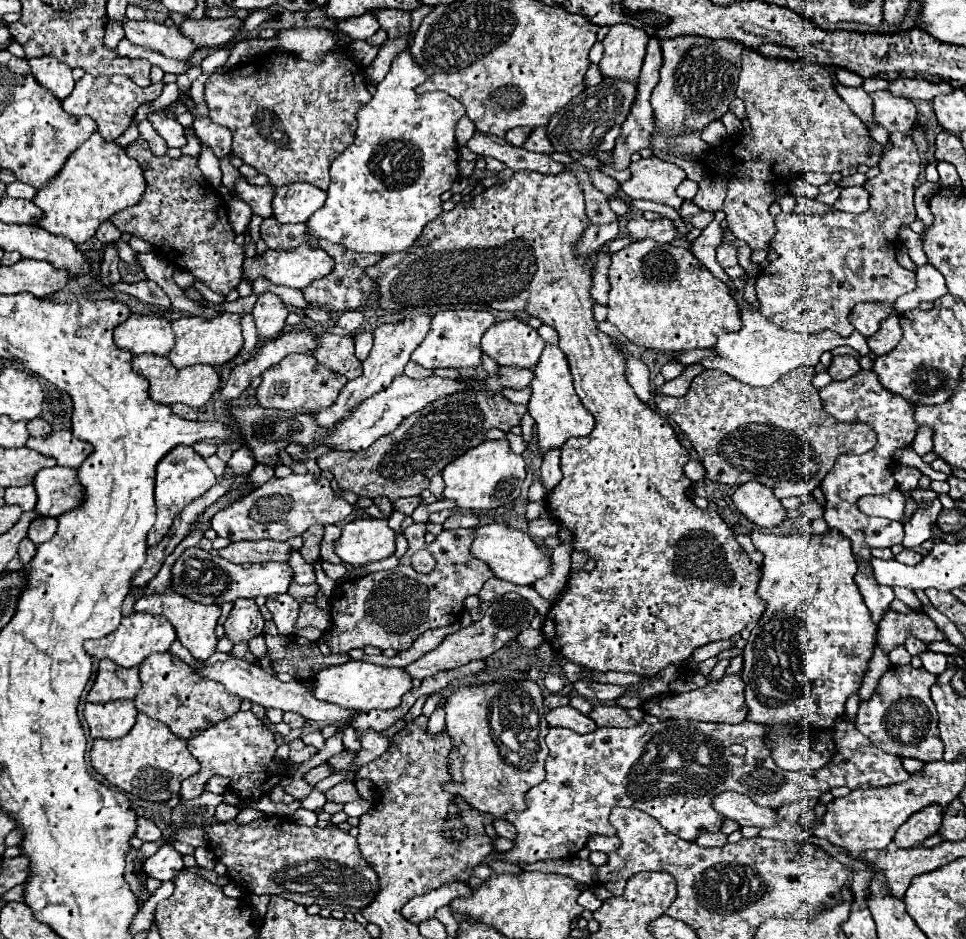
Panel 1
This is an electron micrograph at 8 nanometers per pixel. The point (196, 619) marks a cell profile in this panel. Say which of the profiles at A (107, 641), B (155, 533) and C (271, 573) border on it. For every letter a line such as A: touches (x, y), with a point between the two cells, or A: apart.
A: touches (161, 616)
B: apart
C: touches (193, 599)

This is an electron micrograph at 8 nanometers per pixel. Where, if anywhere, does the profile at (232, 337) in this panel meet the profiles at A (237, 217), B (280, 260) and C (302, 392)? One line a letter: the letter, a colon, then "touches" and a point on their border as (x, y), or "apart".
A: apart
B: apart
C: apart

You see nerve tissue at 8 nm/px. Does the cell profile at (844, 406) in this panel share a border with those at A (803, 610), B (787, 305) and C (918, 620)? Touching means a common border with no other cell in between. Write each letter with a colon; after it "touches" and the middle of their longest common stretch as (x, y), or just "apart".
A: touches (855, 573)
B: apart
C: touches (882, 615)

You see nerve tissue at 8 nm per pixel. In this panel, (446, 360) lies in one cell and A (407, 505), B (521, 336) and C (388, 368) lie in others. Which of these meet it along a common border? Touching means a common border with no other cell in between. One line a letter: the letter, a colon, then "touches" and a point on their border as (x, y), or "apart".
A: apart
B: touches (482, 336)
C: touches (422, 340)

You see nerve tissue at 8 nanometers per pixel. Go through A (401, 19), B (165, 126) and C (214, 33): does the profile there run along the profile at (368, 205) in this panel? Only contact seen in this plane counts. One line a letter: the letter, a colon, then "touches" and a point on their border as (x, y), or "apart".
A: touches (390, 65)
B: apart
C: apart

